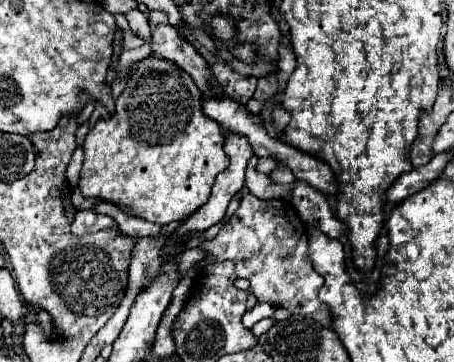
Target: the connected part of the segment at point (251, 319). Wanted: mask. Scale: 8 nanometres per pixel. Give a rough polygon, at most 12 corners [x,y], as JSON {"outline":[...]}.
{"outline":[[257,302],[243,314],[243,326],[253,328],[263,318],[269,318],[277,306]]}

